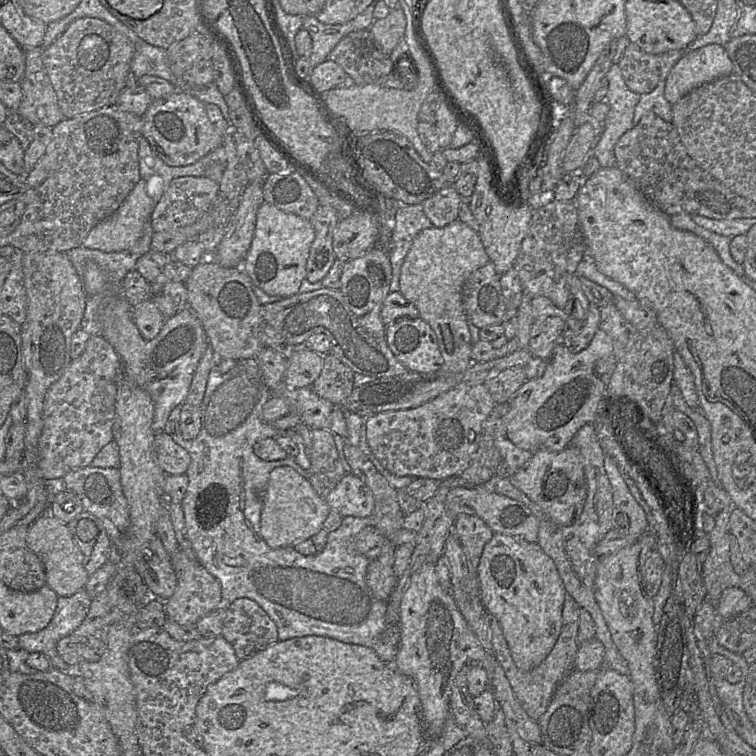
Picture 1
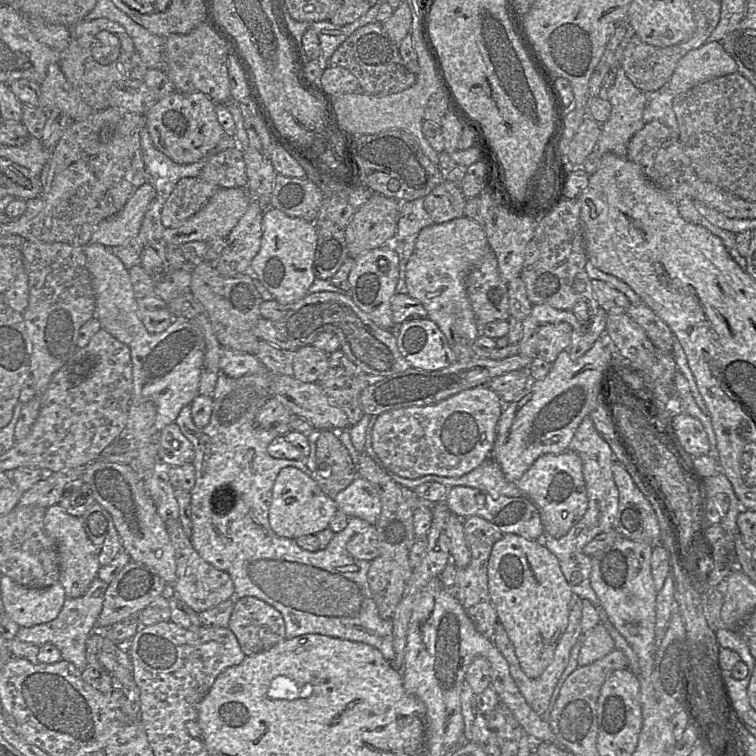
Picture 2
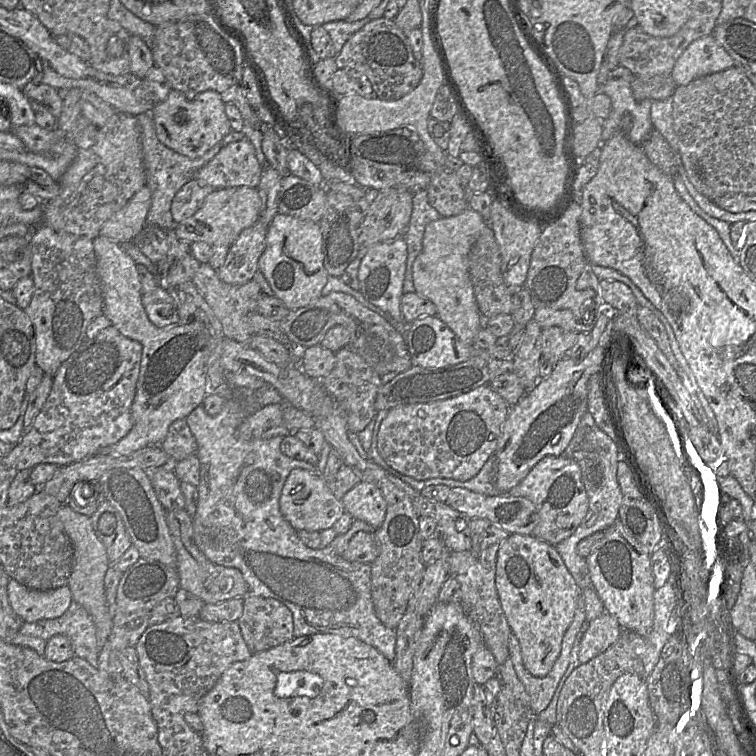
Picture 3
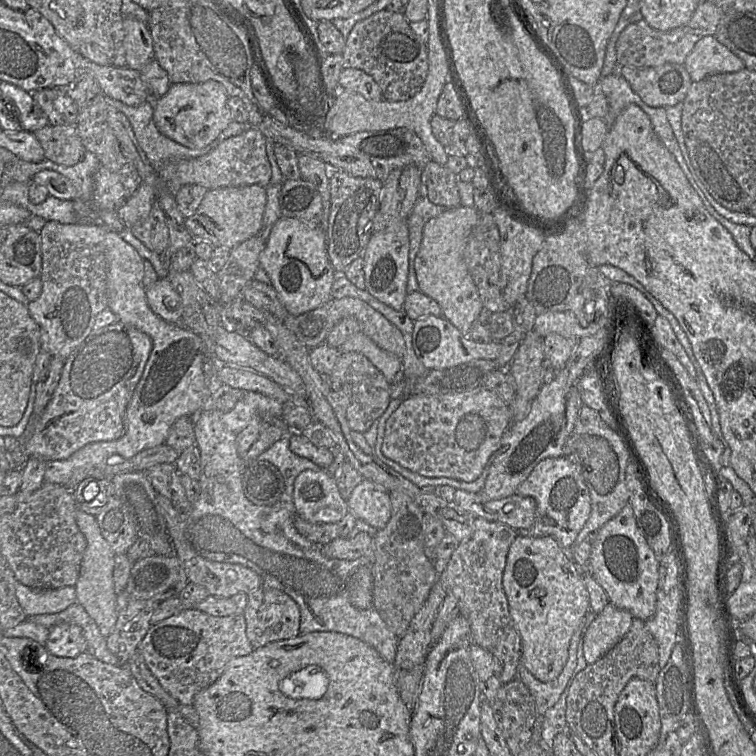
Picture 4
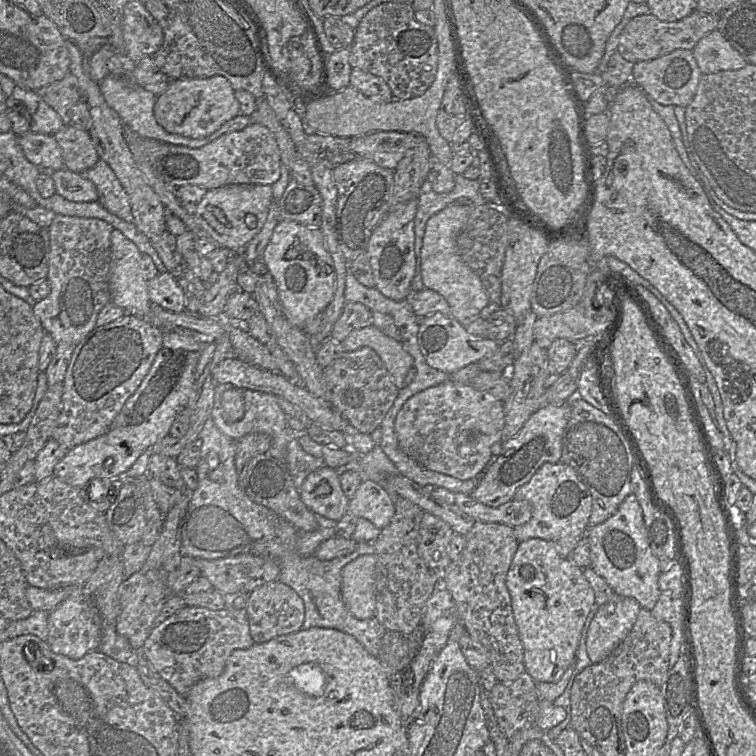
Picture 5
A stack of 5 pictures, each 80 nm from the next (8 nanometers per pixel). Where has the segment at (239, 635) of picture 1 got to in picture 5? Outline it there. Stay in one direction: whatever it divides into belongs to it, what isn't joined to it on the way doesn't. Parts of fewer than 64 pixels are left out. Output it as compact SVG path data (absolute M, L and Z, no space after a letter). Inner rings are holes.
M279 581L264 584L249 593L246 611L250 634L255 644L302 630L305 618L302 598L291 587Z

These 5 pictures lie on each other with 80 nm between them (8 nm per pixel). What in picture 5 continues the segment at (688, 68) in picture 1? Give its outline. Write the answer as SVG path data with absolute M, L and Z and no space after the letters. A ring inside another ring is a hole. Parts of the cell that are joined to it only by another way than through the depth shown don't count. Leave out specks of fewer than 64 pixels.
M718 29L701 38L691 51L702 74L739 70L748 64Z

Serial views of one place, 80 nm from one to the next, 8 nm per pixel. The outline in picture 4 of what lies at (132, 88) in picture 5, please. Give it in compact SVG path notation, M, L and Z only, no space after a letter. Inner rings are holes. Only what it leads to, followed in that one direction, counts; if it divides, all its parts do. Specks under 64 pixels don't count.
M98 93L96 96L102 95L104 100L109 104L111 108L116 109L117 111L121 112L129 121L130 126L132 128L135 141L137 143L137 147L140 150L140 155L142 159L154 167L155 171L158 173L159 176L159 169L160 167L170 160L179 160L179 159L187 159L187 158L195 158L202 156L215 147L217 147L222 141L227 138L237 136L247 130L250 126L248 123L238 123L238 122L230 122L230 124L218 135L218 137L212 141L207 146L200 148L200 149L190 149L185 147L170 138L162 135L156 128L154 121L153 121L153 99L148 99L142 104L138 106L127 106L122 102L117 100L110 99L103 95L102 93Z

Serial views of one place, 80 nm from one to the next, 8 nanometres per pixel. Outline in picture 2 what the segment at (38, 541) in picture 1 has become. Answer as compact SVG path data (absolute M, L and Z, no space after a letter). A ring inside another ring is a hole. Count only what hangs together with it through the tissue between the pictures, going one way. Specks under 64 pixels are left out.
M54 505L46 510L44 527L57 544L60 562L58 583L64 587L67 597L78 598L83 596L93 580L97 578L101 565L99 563L99 551L88 538L81 518L68 514L59 505Z

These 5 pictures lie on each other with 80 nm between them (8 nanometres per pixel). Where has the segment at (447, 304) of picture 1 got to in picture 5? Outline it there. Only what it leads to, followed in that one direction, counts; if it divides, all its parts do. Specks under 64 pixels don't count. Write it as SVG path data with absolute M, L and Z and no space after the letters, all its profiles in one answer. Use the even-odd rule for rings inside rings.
M453 203L433 215L426 223L421 256L423 287L442 295L450 306L450 315L467 327L480 317L481 310L490 303L479 276L463 260L457 238L464 229L470 214L470 204Z

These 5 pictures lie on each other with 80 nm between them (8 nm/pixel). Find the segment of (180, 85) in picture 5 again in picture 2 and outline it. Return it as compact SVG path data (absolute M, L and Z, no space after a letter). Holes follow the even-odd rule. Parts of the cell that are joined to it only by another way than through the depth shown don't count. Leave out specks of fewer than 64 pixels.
M174 91L154 102L144 115L144 126L160 152L176 163L191 164L204 157L225 136L215 108L216 103L202 93Z

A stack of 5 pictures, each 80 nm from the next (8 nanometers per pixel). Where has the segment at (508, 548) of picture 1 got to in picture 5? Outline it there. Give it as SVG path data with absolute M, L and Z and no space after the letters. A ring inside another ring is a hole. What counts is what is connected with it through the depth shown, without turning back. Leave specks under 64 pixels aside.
M532 538L519 542L506 576L515 623L524 648L525 672L536 683L556 683L572 663L595 594L583 569L562 558L553 541Z

